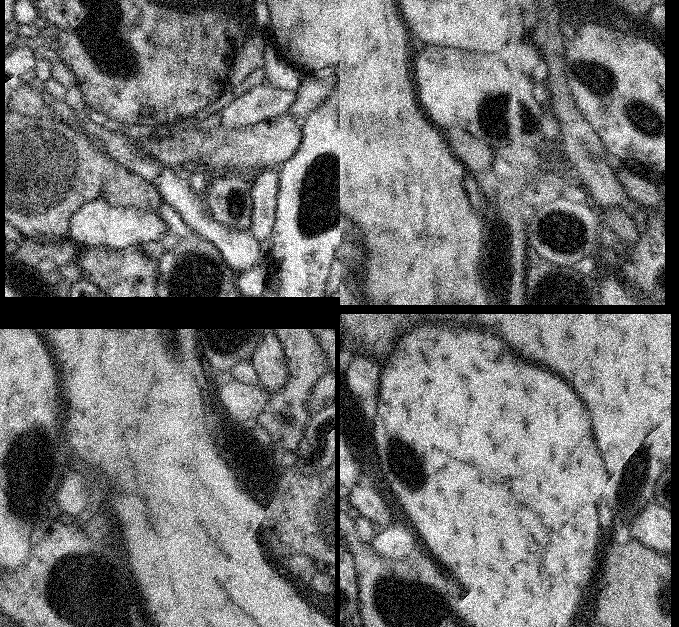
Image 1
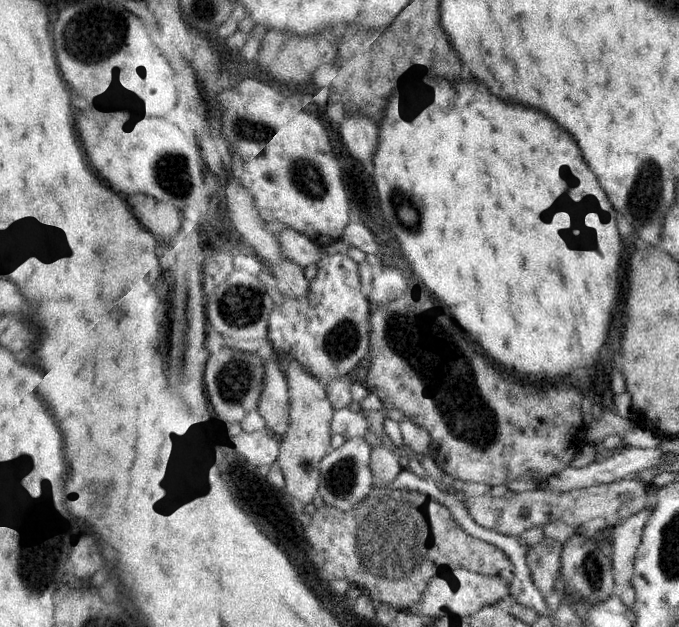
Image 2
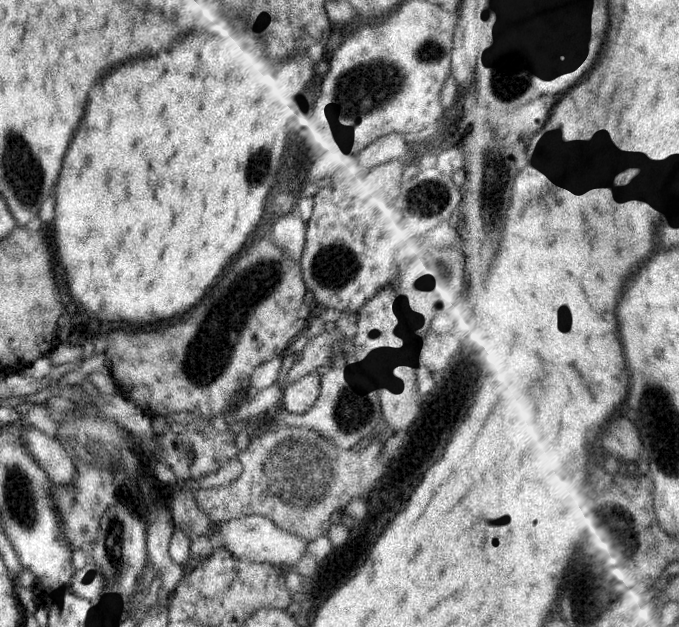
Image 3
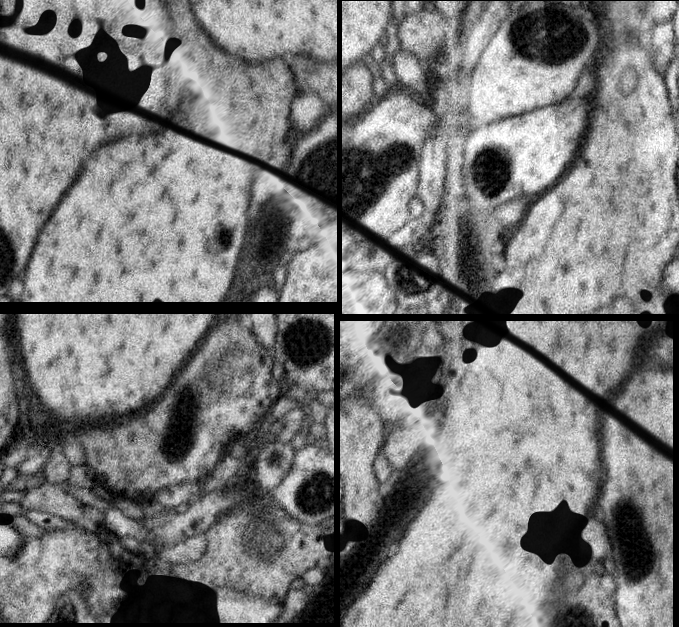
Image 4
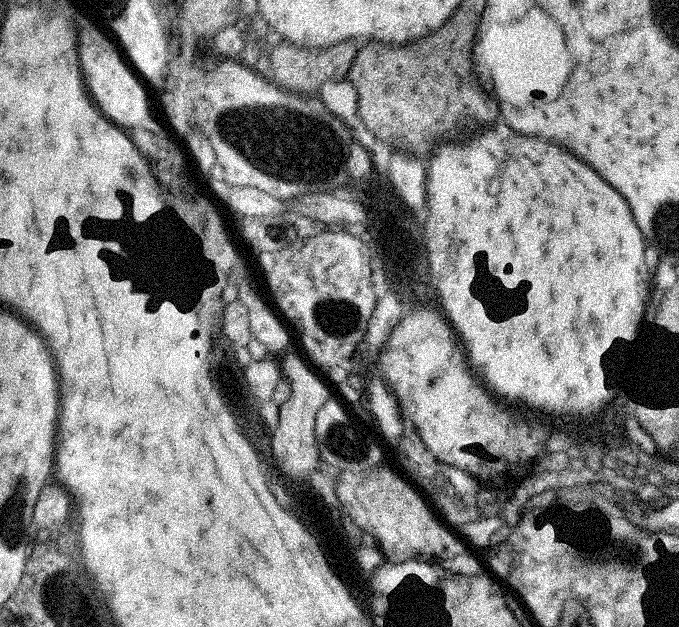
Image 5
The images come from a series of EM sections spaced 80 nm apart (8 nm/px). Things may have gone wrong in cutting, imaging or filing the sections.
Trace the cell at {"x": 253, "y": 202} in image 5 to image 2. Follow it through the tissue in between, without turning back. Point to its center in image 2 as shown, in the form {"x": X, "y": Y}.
{"x": 291, "y": 245}

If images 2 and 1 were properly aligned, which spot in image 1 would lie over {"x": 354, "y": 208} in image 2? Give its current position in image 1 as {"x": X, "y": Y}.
{"x": 357, "y": 471}

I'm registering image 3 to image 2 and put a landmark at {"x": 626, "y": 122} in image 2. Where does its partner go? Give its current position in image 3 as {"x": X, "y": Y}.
{"x": 28, "y": 73}

